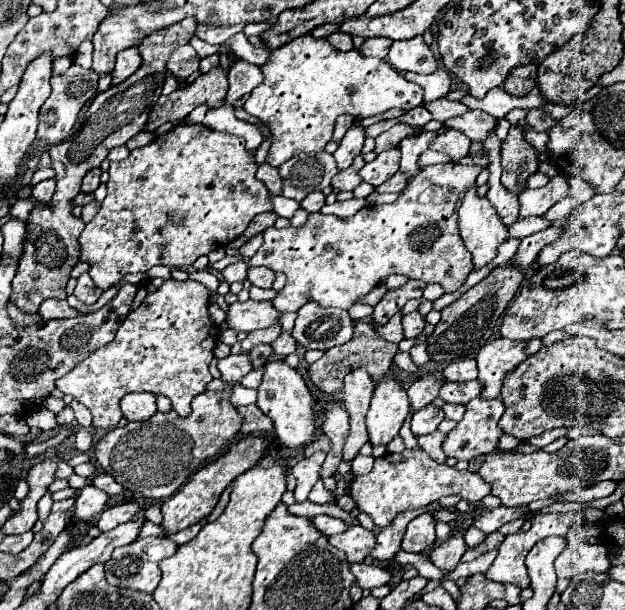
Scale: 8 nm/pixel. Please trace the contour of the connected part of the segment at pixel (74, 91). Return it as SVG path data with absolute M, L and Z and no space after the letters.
M72 65L66 73L52 77L52 95L46 99L46 103L40 109L40 123L38 123L38 139L48 143L60 143L66 141L76 125L80 109L96 95L98 75L92 69L82 69L80 65Z

